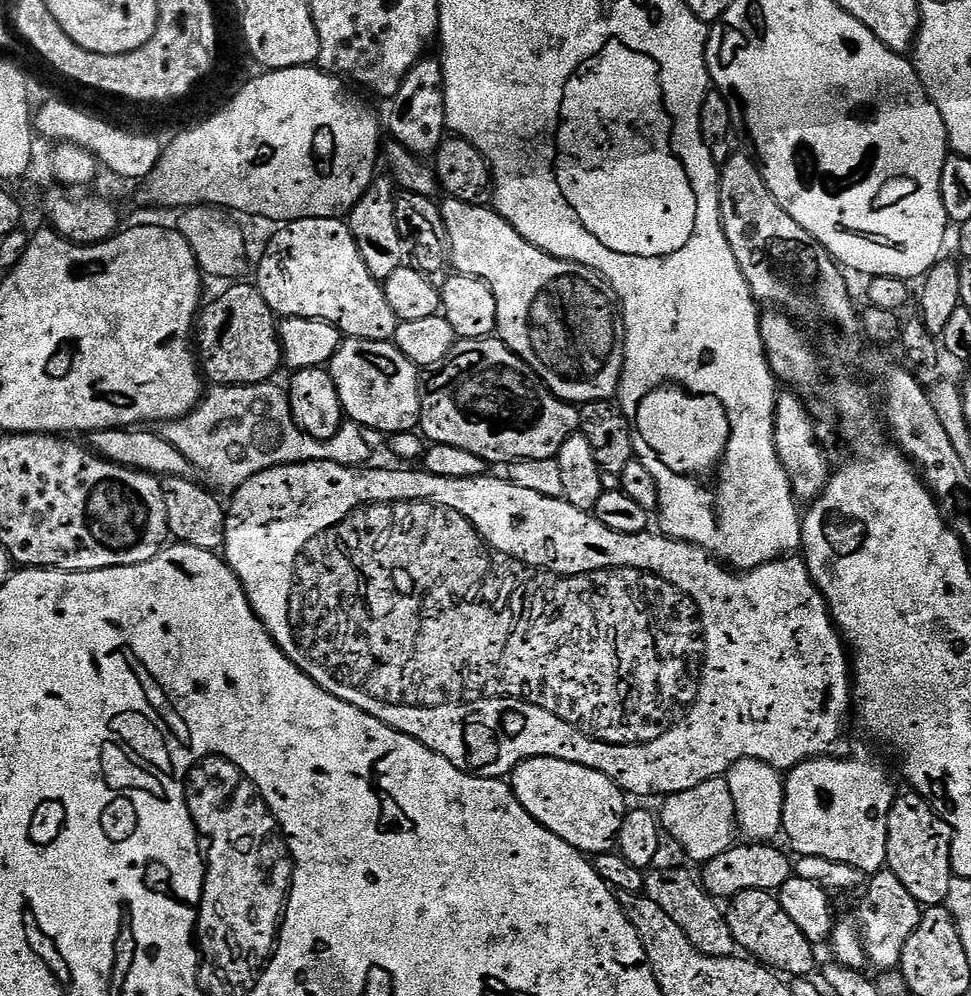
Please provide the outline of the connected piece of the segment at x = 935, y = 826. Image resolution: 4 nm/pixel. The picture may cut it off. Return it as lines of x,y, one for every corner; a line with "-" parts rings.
908,790
906,794
897,795
888,810
888,840
882,845
886,853
887,871
894,873
898,882
910,890
910,894
922,906
940,906
947,901
950,886
953,882
952,875
952,828
941,816
933,810
932,805
922,796

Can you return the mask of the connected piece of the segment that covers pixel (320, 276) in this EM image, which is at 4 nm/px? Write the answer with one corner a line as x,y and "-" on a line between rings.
302,218
287,221
277,228
280,229
264,248
260,265
254,268
254,283
277,317
318,318
322,322
330,322
341,334
353,340
391,341
395,337
398,321
386,300
381,281
366,270
362,254
358,254
352,232
343,219

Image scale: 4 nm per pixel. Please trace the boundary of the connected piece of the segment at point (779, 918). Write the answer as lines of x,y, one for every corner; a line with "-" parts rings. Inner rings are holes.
746,890
729,901
725,909
727,926
737,947
759,963
777,973
795,978
809,977
816,964
816,948
809,942
796,923
782,910
777,895
771,891

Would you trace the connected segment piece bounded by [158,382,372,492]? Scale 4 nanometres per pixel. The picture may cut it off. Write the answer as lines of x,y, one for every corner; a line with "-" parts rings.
266,384
219,385
211,387
196,408
177,420
165,421
159,427
159,435
169,441
198,471
205,472
211,480
228,492
247,482
262,470
284,464
303,464
306,461
330,461
338,465
362,468
371,463
372,450
359,425
346,420
328,440
314,439
297,426
293,418
289,393
275,385

